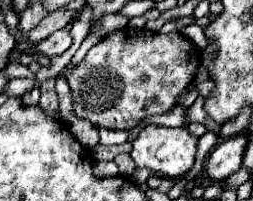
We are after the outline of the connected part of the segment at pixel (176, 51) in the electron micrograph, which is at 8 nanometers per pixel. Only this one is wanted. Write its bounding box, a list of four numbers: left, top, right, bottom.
[67,26,201,130]

